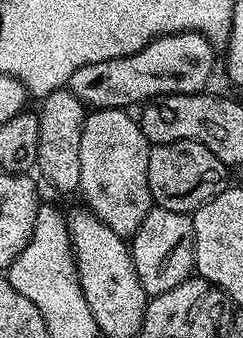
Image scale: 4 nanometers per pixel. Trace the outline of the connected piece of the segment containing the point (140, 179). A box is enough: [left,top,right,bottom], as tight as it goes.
[80,110,155,239]

